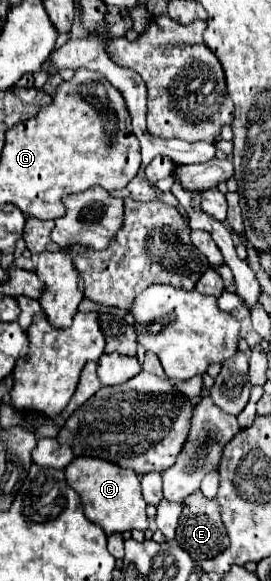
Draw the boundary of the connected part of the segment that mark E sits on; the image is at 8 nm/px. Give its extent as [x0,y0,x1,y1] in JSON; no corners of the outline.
[175,492,229,562]

